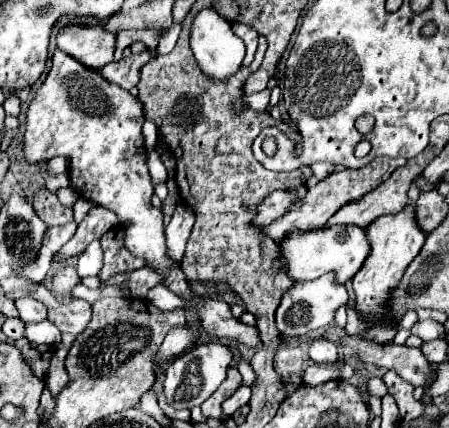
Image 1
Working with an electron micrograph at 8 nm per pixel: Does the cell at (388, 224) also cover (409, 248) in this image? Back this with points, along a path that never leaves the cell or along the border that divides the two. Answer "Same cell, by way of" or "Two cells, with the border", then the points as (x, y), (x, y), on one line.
Same cell, by way of (400, 235)

